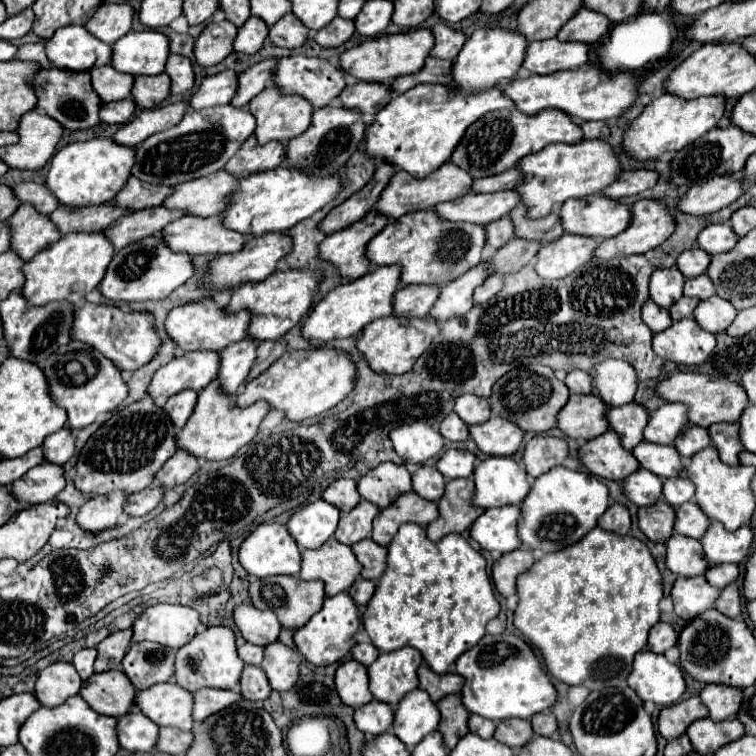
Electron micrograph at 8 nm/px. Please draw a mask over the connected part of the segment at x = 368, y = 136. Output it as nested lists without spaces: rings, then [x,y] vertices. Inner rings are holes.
[[[417,85],[405,93],[401,93],[399,97],[393,97],[373,119],[373,123],[365,129],[365,139],[363,139],[363,147],[365,153],[369,157],[379,157],[385,163],[407,171],[409,175],[413,175],[415,179],[423,179],[429,173],[433,173],[435,169],[439,169],[447,159],[449,153],[453,153],[453,145],[457,145],[457,141],[461,141],[465,129],[477,121],[479,117],[483,117],[489,111],[497,111],[497,109],[511,109],[513,101],[509,101],[503,93],[501,87],[491,87],[481,95],[467,95],[463,97],[457,91],[451,91],[449,87],[443,85]]]

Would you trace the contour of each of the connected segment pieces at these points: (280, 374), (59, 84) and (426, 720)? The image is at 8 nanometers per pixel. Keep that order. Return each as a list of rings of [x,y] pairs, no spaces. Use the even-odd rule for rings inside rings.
[[[307,349],[307,351],[291,351],[285,353],[279,361],[275,361],[265,373],[261,373],[257,379],[249,381],[245,385],[245,391],[241,395],[237,395],[237,407],[249,407],[255,401],[267,401],[271,405],[271,409],[279,409],[285,413],[285,417],[289,421],[303,421],[309,417],[315,417],[323,411],[333,409],[343,397],[349,395],[349,391],[355,387],[355,365],[351,363],[347,353],[337,353],[335,349]]]
[[[47,69],[41,71],[37,77],[33,77],[33,85],[37,89],[37,111],[47,113],[55,121],[59,121],[65,129],[77,131],[77,129],[89,129],[99,123],[99,109],[101,99],[91,87],[91,75],[89,73],[69,73],[65,69]],[[45,77],[47,77],[47,93],[45,93]]]
[[[415,689],[401,699],[401,705],[395,709],[393,733],[411,747],[415,747],[425,735],[437,729],[441,713],[431,697],[423,689]]]

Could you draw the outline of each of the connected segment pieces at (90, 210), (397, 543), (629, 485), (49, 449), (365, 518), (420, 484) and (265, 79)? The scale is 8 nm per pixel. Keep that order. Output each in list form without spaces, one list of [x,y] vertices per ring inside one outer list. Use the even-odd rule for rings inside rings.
[[[59,205],[51,215],[51,223],[59,229],[61,235],[67,233],[93,233],[99,229],[109,227],[113,221],[117,221],[121,215],[125,215],[125,209],[113,209],[111,205],[93,205],[85,209],[69,209],[67,205]]]
[[[405,523],[387,547],[387,571],[363,611],[363,627],[379,651],[415,647],[435,673],[449,673],[461,653],[479,643],[487,621],[499,615],[485,557],[457,533],[433,543],[425,527]]]
[[[639,469],[631,477],[627,477],[623,481],[623,489],[625,489],[625,495],[629,497],[629,501],[633,501],[639,507],[653,505],[663,495],[661,493],[661,489],[663,489],[661,479],[647,469]]]
[[[59,429],[57,433],[51,433],[43,443],[43,455],[45,461],[55,465],[65,465],[75,453],[75,437],[69,433],[69,429]]]
[[[363,499],[353,511],[341,517],[335,539],[345,545],[355,545],[357,541],[367,539],[371,535],[373,519],[377,517],[377,513],[379,513],[379,507]]]
[[[421,465],[413,473],[413,491],[429,501],[439,501],[445,493],[445,477],[429,465]]]
[[[265,59],[261,63],[255,63],[247,71],[239,73],[239,87],[231,99],[231,105],[237,109],[247,107],[249,101],[271,83],[275,63],[277,63],[277,59]]]

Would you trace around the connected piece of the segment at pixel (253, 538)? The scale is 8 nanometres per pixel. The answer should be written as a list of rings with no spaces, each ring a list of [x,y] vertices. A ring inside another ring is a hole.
[[[263,523],[259,525],[239,549],[239,561],[253,577],[269,577],[269,575],[299,575],[301,571],[301,553],[295,539],[289,535],[285,525],[279,523]]]

